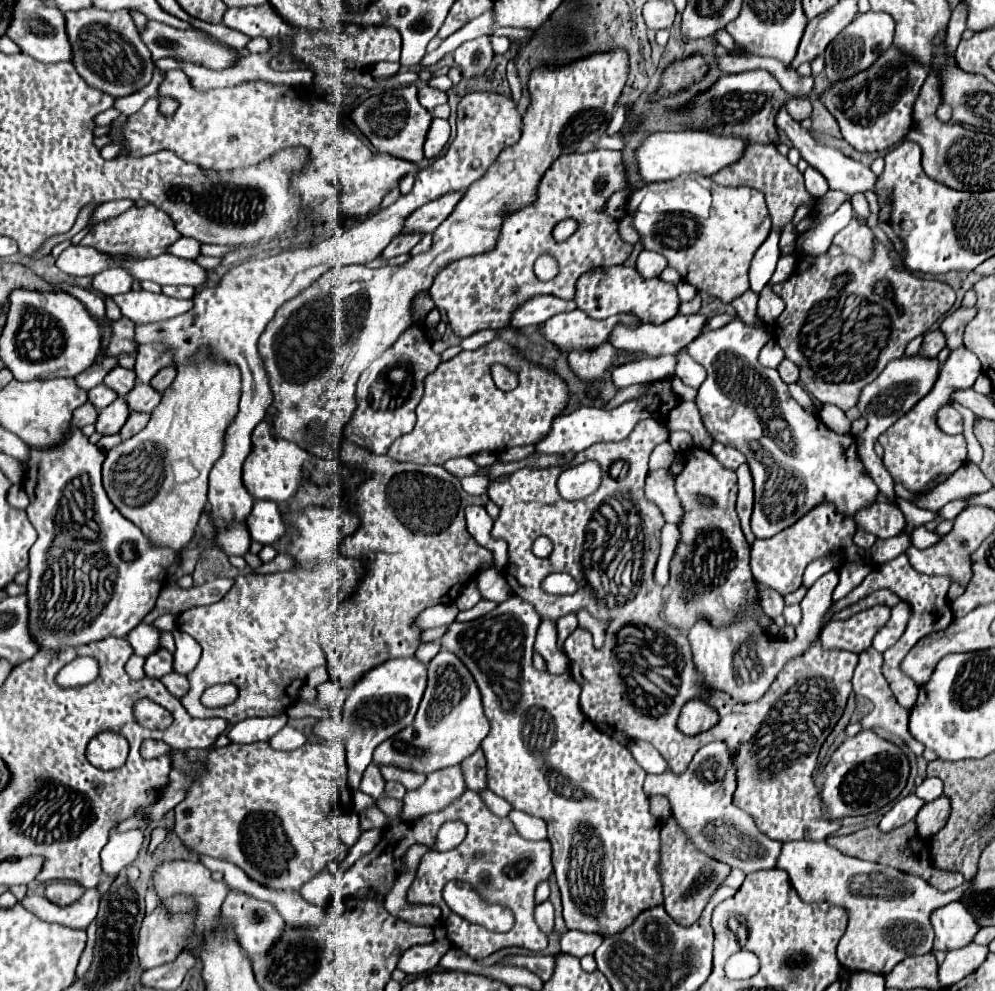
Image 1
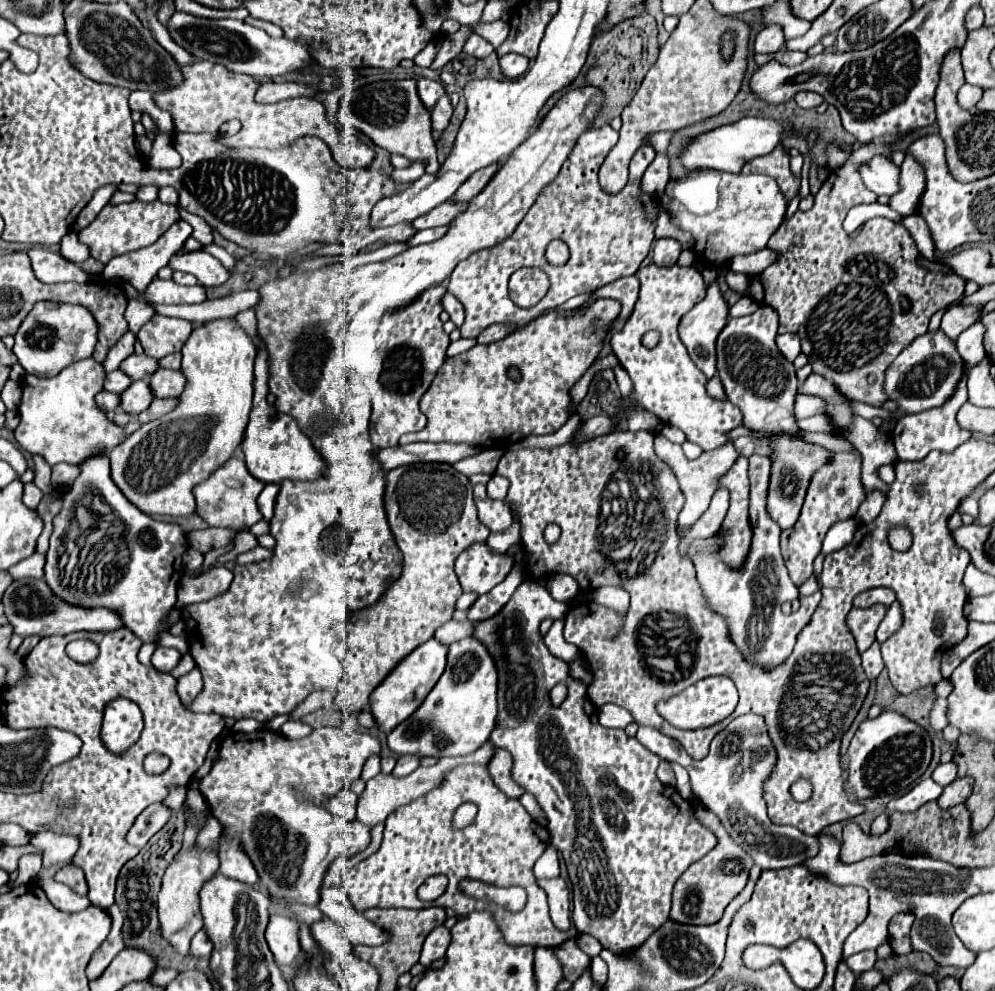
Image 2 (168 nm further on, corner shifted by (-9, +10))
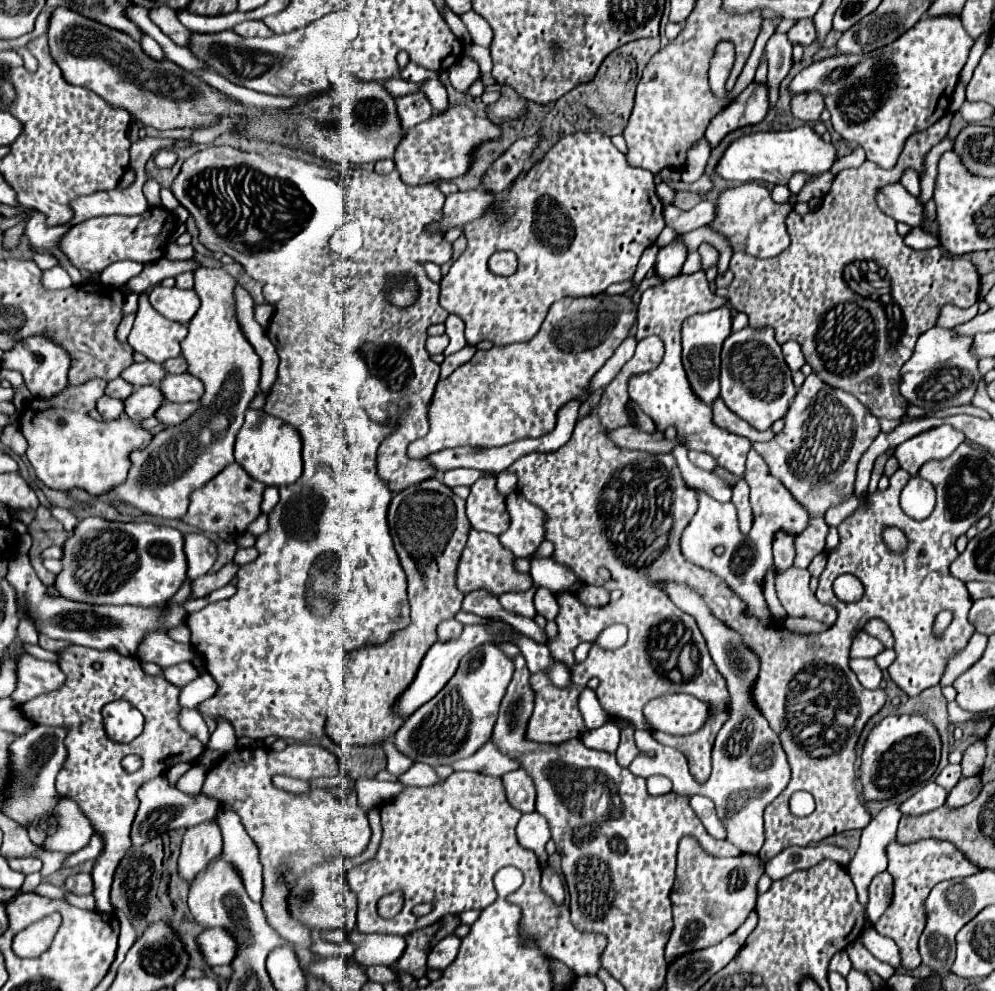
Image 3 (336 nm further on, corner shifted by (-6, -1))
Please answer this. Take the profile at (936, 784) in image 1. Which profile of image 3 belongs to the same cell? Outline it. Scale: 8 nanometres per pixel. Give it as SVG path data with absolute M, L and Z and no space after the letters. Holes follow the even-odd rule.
M948 764L938 776L936 776L936 784L940 784L946 792L950 792L958 782L960 782L962 774L960 774L960 764Z

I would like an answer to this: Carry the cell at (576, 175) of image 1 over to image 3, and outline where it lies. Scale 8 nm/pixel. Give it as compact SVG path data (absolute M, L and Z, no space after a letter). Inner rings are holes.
M576 132L572 136L564 136L558 144L552 146L552 150L540 160L536 162L530 172L526 172L524 180L516 180L516 184L510 188L508 192L508 198L502 206L502 210L506 210L508 214L508 220L504 224L498 224L496 222L496 216L494 214L486 214L470 224L464 226L464 234L468 238L468 246L466 250L462 252L462 256L452 264L450 272L442 278L440 282L440 304L444 310L448 310L450 314L456 314L464 320L466 324L466 342L470 346L476 346L478 342L482 340L490 340L494 342L496 346L506 346L506 344L518 344L518 342L528 342L536 336L536 332L540 330L542 322L544 322L544 316L548 314L548 308L552 302L556 300L562 300L562 298L580 298L580 296L596 296L600 292L604 292L610 284L618 284L618 282L628 282L632 280L634 272L636 272L636 266L638 266L638 260L642 256L642 252L646 248L650 248L658 234L664 230L664 218L662 218L662 202L660 198L656 196L656 184L654 184L654 174L644 170L644 168L632 168L628 166L624 154L610 142L608 136L600 134L600 132ZM498 250L514 250L514 254L518 256L518 270L512 274L512 276L496 276L492 272L488 272L488 258L498 252Z

